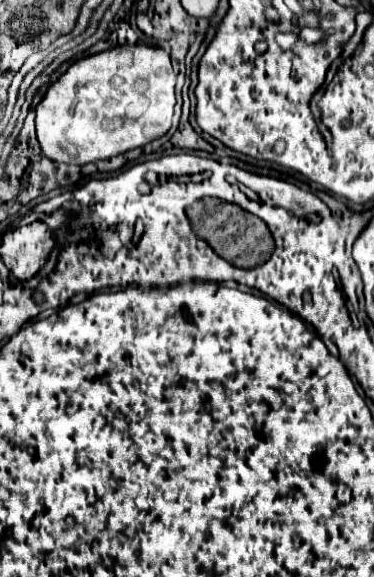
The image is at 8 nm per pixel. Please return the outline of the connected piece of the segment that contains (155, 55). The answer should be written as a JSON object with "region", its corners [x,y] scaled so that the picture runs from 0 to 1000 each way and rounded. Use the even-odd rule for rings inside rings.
{"region":[[[310,80],[198,107],[96,184],[96,236],[144,281],[235,284],[433,239],[465,194],[471,128],[455,97],[412,80]]]}

